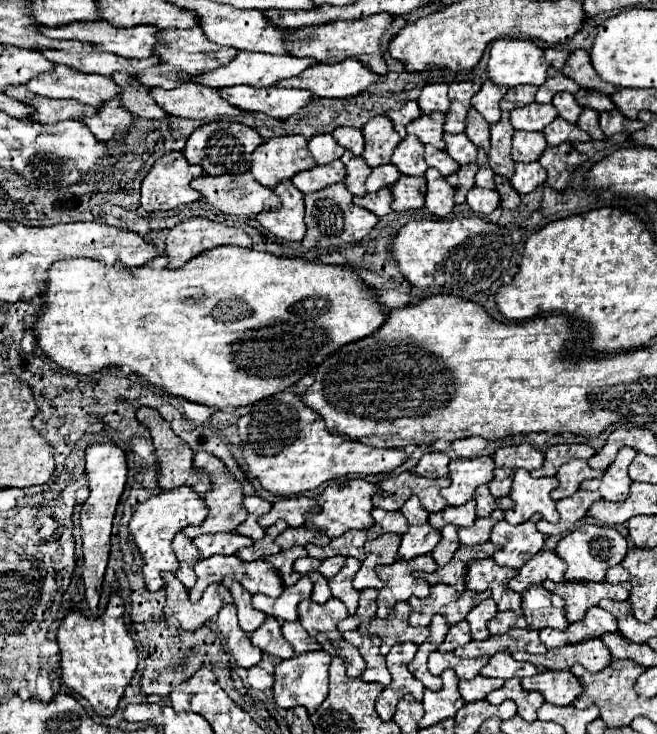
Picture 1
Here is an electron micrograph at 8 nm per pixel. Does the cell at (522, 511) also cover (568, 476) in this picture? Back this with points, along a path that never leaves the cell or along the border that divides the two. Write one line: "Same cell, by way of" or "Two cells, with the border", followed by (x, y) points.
Two cells, with the border (555, 502), (550, 497), (550, 493), (554, 489), (557, 489), (559, 487), (559, 481), (558, 479), (556, 479), (556, 476)

